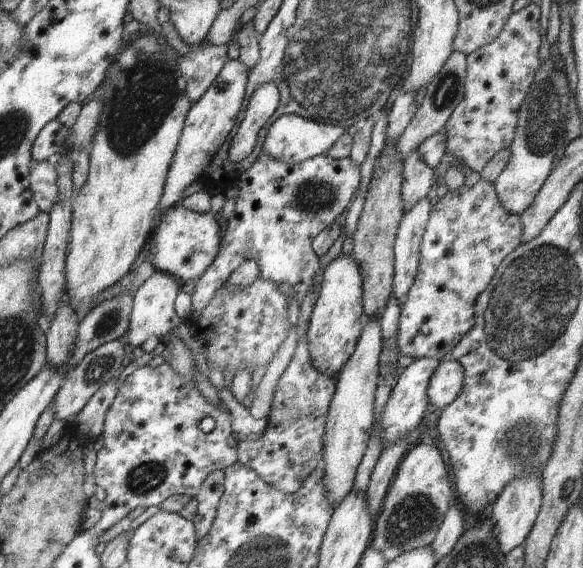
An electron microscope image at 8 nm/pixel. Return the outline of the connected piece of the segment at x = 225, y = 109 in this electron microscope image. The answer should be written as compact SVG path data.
M228 60L217 78L197 103L192 104L187 114L183 131L173 154L167 179L165 180L163 194L157 210L160 213L175 208L183 196L184 190L189 187L199 176L205 172L205 168L211 164L213 156L219 152L219 148L227 140L227 136L235 126L235 118L243 106L247 80L247 68L239 60Z

